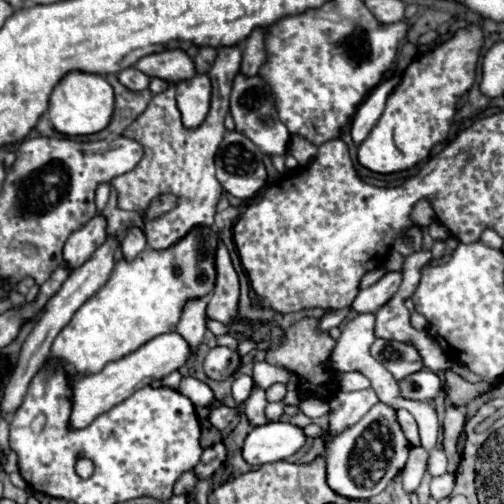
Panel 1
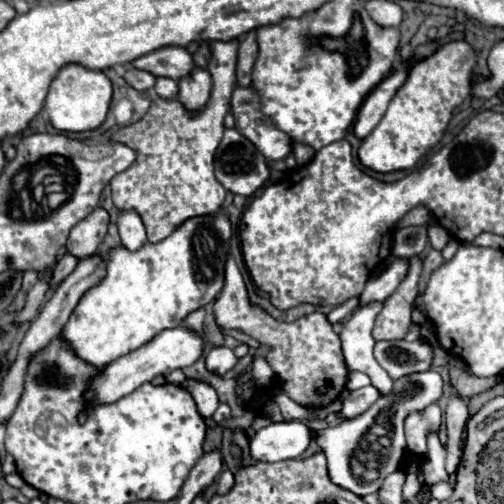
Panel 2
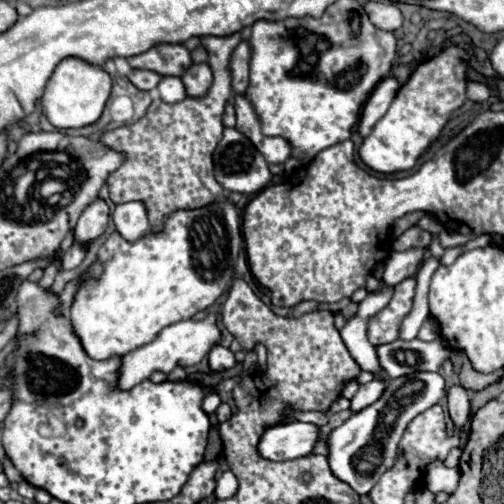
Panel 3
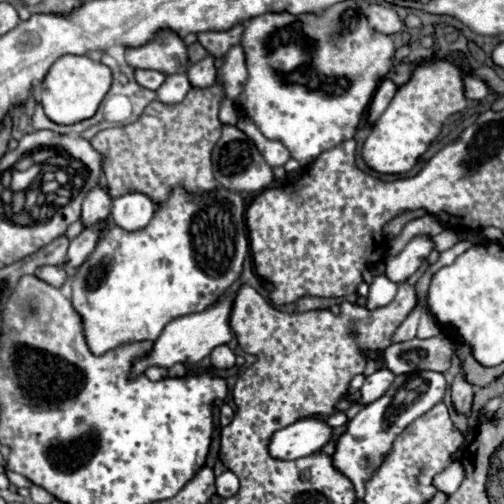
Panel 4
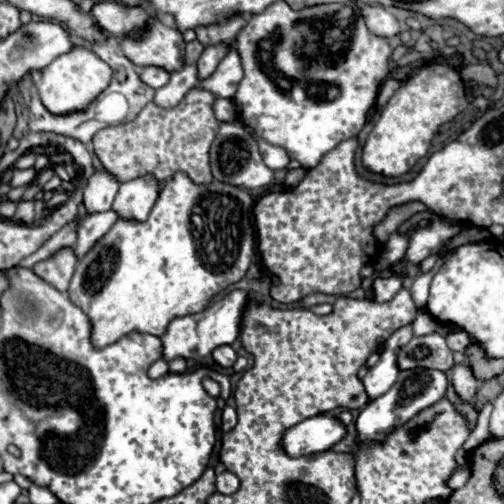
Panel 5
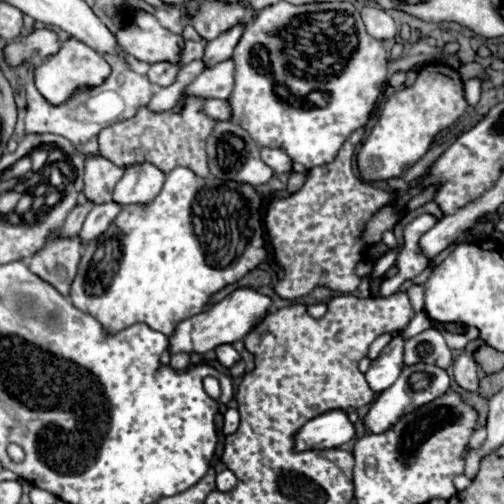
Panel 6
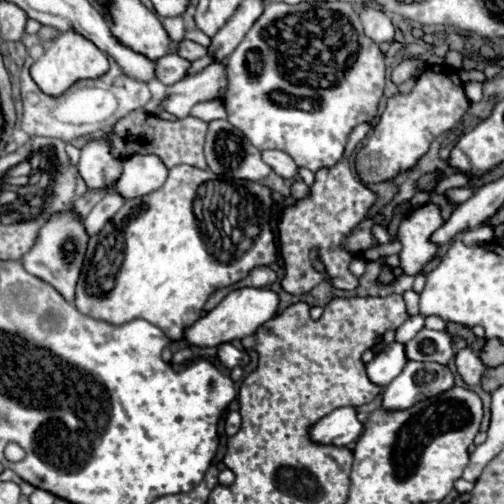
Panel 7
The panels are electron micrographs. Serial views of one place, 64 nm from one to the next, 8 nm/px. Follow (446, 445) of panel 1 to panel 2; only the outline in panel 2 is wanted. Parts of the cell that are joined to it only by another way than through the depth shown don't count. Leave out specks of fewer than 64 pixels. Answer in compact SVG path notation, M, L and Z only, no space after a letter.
M454 394L448 402L448 408L446 408L446 430L448 430L446 470L448 470L448 474L454 474L458 464L460 464L460 456L462 456L462 450L460 450L460 440L462 438L460 436L464 432L466 420L468 420L466 400L462 400L460 396Z

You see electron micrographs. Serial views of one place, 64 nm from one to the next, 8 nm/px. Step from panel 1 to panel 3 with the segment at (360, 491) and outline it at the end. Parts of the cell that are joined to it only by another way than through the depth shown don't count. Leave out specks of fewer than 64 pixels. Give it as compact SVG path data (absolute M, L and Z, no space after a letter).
M414 372L410 376L390 380L384 394L374 404L352 414L342 426L330 432L328 462L332 474L336 474L338 480L348 482L360 496L368 494L378 478L394 466L398 444L412 416L434 406L444 394L444 378L438 372Z

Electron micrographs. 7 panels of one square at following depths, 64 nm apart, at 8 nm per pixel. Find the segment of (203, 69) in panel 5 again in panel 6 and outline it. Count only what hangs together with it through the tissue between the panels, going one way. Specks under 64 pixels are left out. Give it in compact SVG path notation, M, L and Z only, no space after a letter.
M240 24L240 26L232 28L232 32L224 32L224 36L218 36L216 40L208 42L208 44L206 44L204 58L202 58L204 64L206 64L208 68L212 68L212 66L216 66L218 62L228 60L228 58L232 56L232 52L234 52L234 48L236 48L242 32L244 32L244 26Z

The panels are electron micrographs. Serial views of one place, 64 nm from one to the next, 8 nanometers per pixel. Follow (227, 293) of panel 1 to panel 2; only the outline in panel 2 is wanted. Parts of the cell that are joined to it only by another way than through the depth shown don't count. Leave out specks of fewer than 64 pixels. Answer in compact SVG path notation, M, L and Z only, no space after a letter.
M232 258L224 264L224 288L214 300L214 318L224 328L238 328L262 344L270 346L268 364L274 368L278 386L302 406L328 406L334 402L346 384L348 368L342 368L340 338L332 332L326 316L320 312L302 316L294 322L280 322L268 316L264 310L250 304L246 286Z

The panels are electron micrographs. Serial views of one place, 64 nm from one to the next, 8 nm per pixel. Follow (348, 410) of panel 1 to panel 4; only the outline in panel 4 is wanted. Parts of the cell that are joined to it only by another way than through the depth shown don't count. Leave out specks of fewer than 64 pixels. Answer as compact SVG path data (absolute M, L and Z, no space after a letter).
M386 368L384 370L376 370L372 376L366 378L364 386L360 388L360 400L358 400L358 404L364 406L364 404L370 404L370 402L378 400L390 388L392 380L394 380L394 376Z

